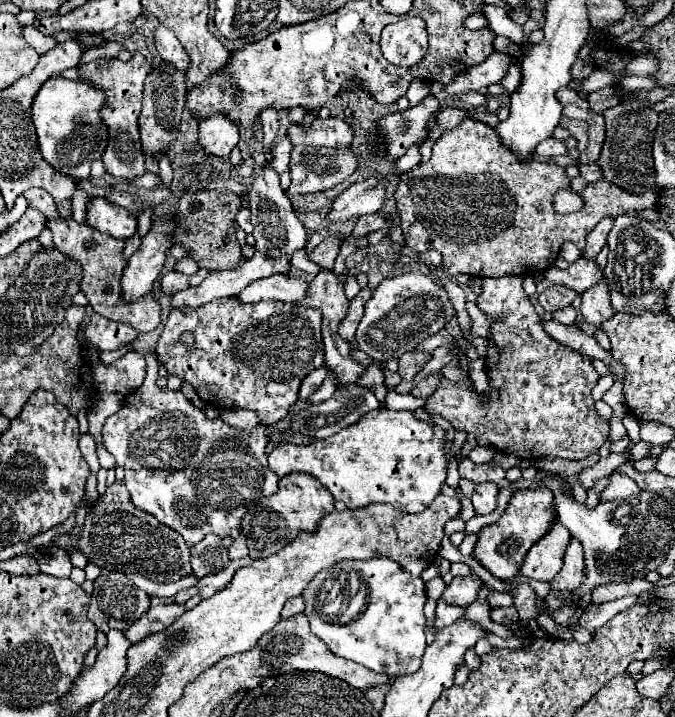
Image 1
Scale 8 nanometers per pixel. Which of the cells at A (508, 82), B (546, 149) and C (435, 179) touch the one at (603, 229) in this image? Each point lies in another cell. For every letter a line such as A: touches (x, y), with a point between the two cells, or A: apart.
A: apart
B: apart
C: touches (592, 229)

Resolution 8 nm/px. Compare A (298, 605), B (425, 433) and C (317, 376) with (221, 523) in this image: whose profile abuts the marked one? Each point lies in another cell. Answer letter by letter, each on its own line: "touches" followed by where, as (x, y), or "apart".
A: apart
B: touches (270, 468)
C: touches (316, 390)

